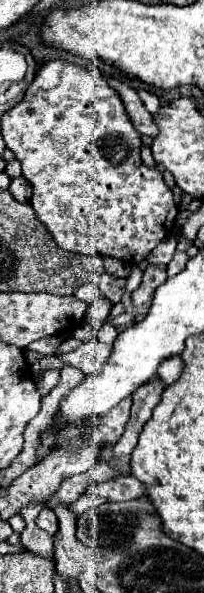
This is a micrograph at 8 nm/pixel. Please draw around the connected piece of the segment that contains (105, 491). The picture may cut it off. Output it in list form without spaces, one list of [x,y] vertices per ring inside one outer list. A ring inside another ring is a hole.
[[[117,477],[107,483],[97,483],[87,489],[87,493],[97,493],[99,497],[105,497],[107,501],[131,501],[137,497],[147,495],[147,487],[139,483],[135,477]]]

